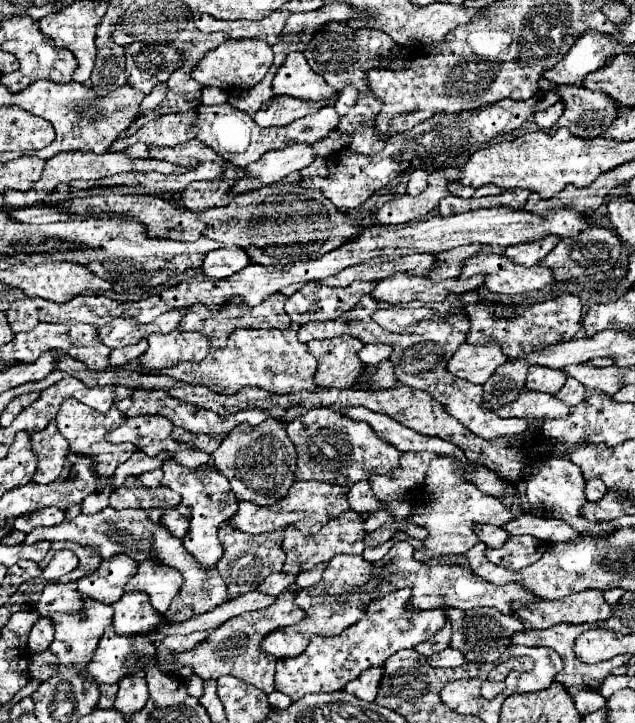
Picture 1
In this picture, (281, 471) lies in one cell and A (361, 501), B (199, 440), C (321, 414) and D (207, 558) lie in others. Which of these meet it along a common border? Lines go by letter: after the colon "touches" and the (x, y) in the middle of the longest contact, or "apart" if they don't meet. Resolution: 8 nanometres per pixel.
A: apart
B: touches (219, 445)
C: touches (295, 450)
D: touches (226, 479)

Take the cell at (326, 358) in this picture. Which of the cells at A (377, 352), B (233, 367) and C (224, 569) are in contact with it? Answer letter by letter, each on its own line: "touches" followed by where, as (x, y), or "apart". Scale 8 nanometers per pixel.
A: touches (358, 356)
B: touches (317, 365)
C: apart

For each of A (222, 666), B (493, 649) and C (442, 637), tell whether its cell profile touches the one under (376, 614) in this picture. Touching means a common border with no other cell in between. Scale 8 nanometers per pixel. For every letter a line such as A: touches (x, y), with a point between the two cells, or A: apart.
A: touches (274, 675)
B: touches (445, 614)
C: touches (436, 632)

